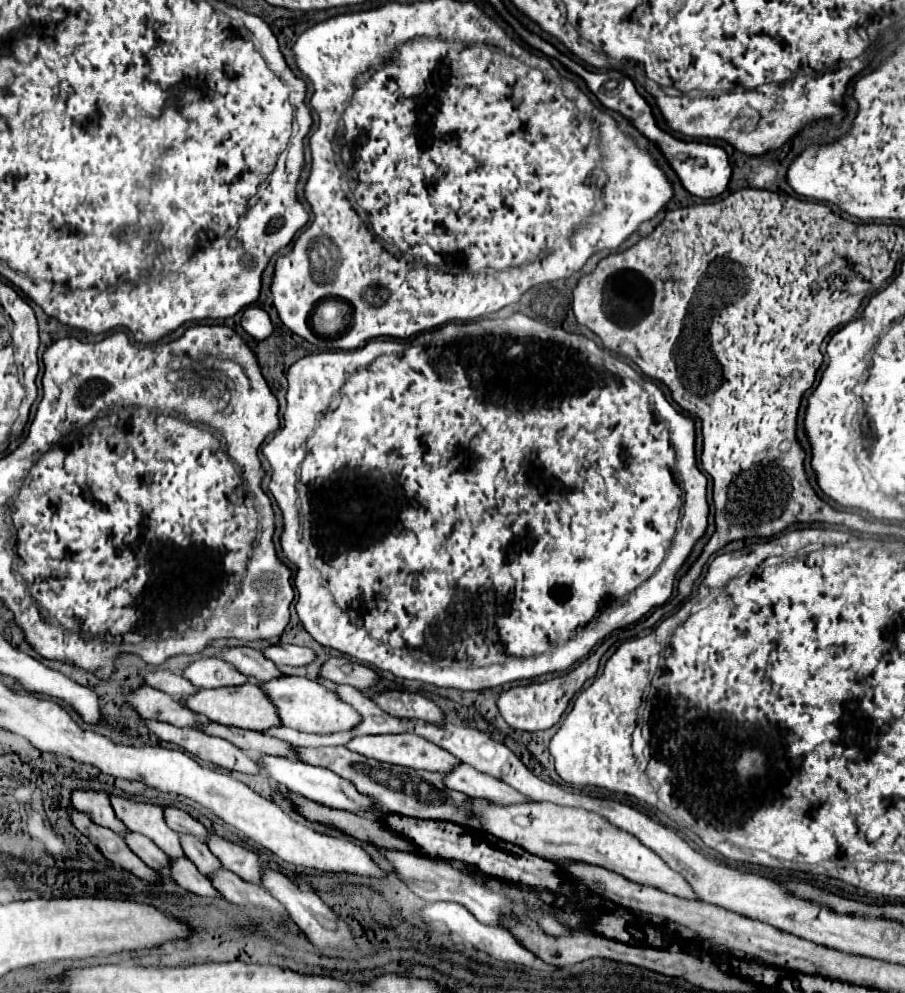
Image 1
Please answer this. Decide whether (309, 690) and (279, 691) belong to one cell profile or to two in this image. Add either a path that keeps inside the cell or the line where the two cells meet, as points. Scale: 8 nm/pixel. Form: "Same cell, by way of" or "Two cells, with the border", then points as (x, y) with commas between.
Same cell, by way of (294, 690)

